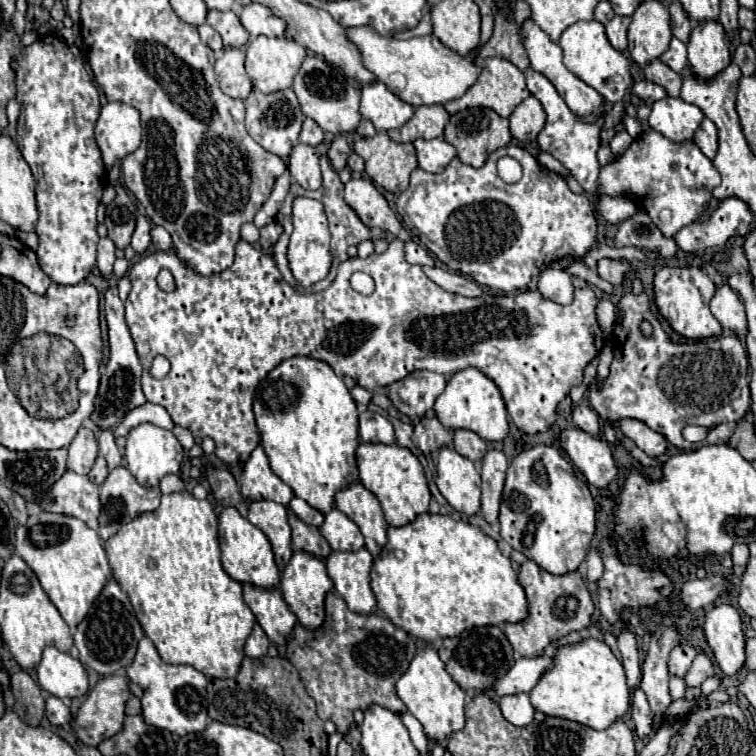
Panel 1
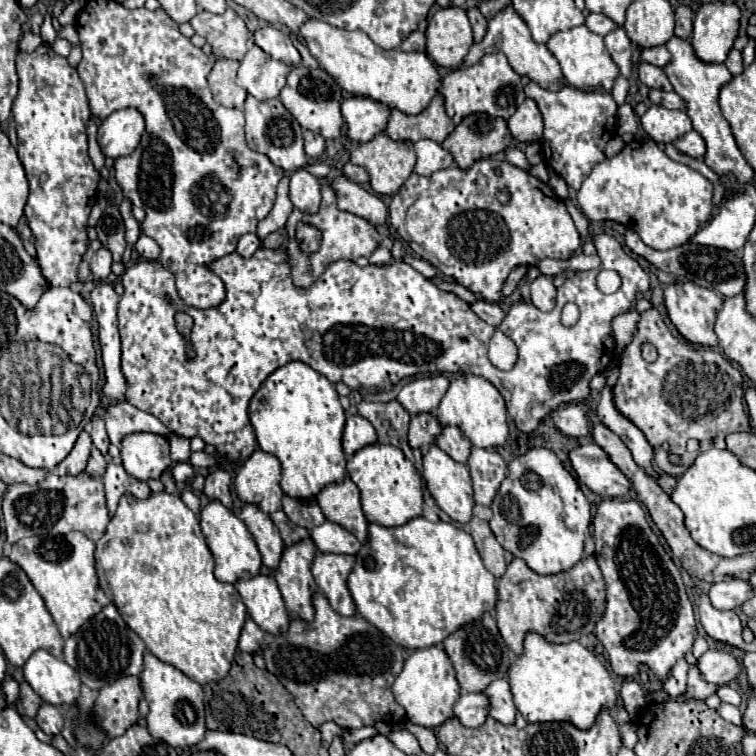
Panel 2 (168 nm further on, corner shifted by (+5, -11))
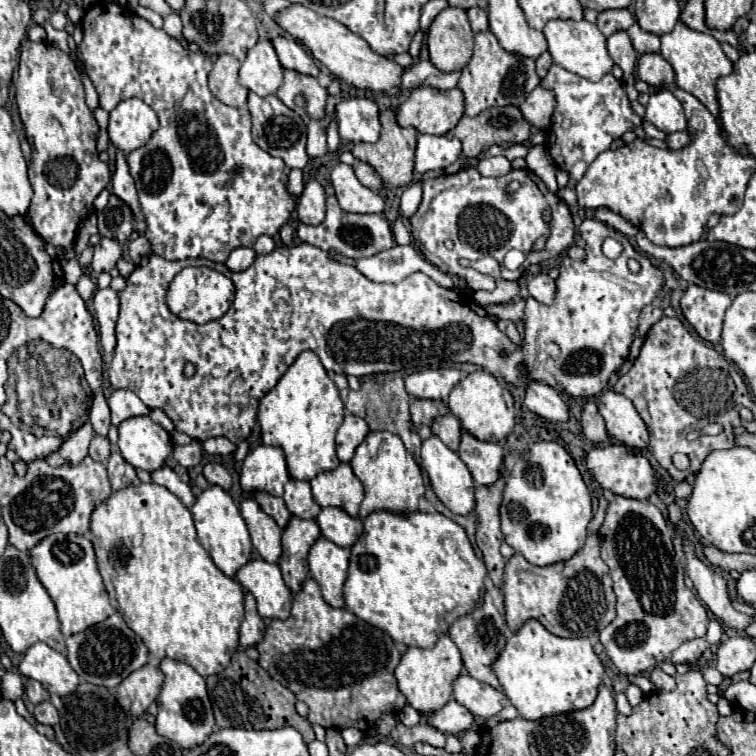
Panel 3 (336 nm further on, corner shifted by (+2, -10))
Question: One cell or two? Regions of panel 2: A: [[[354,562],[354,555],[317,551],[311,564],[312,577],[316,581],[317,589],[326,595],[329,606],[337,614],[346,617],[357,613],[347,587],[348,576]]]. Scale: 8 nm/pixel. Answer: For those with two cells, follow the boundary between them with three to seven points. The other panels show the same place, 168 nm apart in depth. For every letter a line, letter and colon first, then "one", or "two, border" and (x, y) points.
A: one

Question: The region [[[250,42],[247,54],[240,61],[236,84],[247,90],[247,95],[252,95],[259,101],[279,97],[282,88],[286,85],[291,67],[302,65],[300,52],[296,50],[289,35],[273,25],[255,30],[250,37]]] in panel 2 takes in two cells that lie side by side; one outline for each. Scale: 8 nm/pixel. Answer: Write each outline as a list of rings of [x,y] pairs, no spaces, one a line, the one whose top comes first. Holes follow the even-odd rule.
[[[268,25],[268,27],[255,30],[250,37],[250,42],[262,48],[271,58],[289,67],[302,65],[300,52],[296,50],[289,35],[283,33],[279,27]]]
[[[250,44],[247,54],[240,61],[236,84],[259,101],[270,100],[279,97],[290,69],[285,63],[271,58],[259,46]]]

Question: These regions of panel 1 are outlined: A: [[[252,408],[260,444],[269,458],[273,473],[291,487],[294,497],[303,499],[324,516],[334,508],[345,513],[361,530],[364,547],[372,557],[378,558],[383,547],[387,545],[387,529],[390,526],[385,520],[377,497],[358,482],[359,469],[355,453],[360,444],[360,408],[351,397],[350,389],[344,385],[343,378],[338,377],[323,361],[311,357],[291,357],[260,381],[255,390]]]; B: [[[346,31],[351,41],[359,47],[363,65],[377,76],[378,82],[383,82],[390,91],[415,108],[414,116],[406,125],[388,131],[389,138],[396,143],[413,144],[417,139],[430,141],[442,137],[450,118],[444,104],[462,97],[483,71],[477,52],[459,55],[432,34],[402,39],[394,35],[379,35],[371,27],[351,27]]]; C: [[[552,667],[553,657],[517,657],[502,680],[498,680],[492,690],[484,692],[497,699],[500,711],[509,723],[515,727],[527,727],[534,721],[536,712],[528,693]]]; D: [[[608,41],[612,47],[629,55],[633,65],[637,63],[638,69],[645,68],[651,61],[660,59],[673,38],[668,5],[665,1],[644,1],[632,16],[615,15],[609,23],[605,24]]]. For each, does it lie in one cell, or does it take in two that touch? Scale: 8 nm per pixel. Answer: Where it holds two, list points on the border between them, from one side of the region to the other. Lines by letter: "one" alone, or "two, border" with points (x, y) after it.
A: two, border (358, 482), (343, 488), (334, 497), (334, 507)
B: two, border (443, 104), (428, 104), (415, 108)
C: two, border (527, 694), (525, 692), (506, 694), (497, 699)
D: two, border (630, 16), (626, 34), (627, 52)

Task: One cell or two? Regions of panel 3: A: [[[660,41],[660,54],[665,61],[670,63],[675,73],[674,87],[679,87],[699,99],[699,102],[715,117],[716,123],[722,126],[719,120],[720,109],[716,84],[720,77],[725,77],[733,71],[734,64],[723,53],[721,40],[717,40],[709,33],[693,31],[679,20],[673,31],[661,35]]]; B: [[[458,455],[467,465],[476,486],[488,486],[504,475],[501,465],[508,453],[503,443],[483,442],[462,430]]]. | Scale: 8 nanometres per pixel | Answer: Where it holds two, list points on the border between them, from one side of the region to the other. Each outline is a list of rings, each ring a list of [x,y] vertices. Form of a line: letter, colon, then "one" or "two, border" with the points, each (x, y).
A: one
B: one

